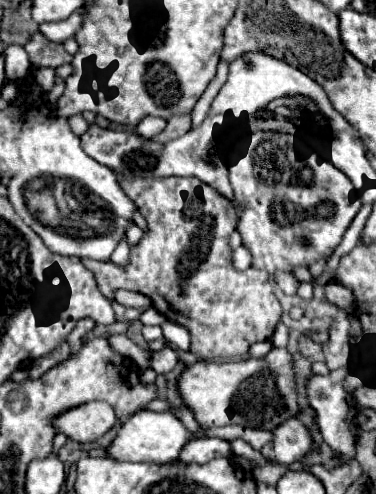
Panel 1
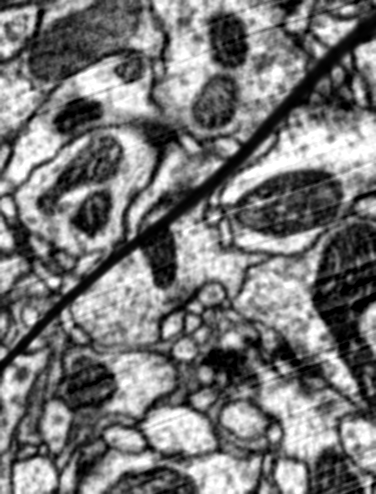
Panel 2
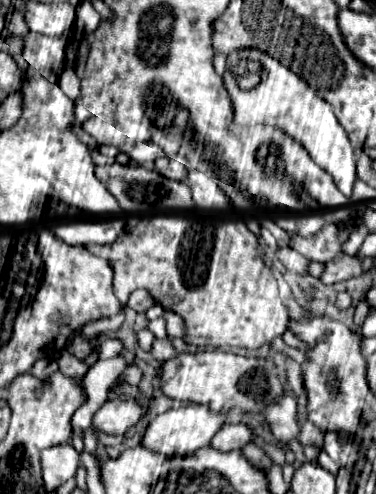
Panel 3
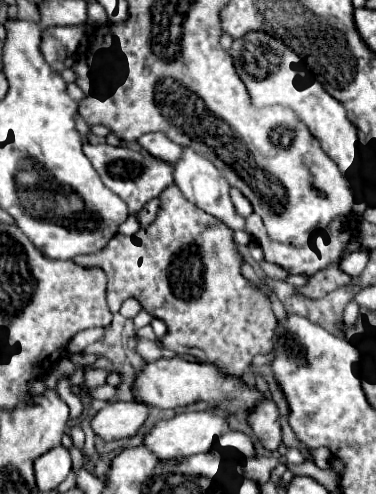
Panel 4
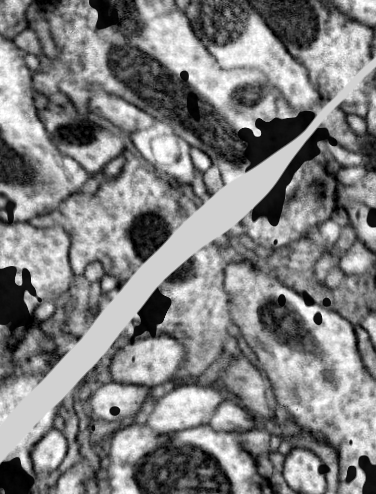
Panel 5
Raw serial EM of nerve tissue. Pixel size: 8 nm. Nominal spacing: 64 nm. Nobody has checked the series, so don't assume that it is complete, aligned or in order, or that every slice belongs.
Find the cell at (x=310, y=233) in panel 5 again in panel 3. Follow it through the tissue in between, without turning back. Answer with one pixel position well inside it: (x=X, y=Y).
(x=370, y=249)

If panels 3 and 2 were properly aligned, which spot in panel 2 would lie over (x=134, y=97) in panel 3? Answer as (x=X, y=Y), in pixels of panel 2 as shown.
(x=241, y=101)

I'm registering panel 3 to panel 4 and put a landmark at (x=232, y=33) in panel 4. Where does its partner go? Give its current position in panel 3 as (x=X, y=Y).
(x=224, y=43)

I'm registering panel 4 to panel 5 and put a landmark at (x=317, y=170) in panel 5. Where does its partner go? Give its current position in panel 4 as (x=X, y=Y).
(x=344, y=207)

